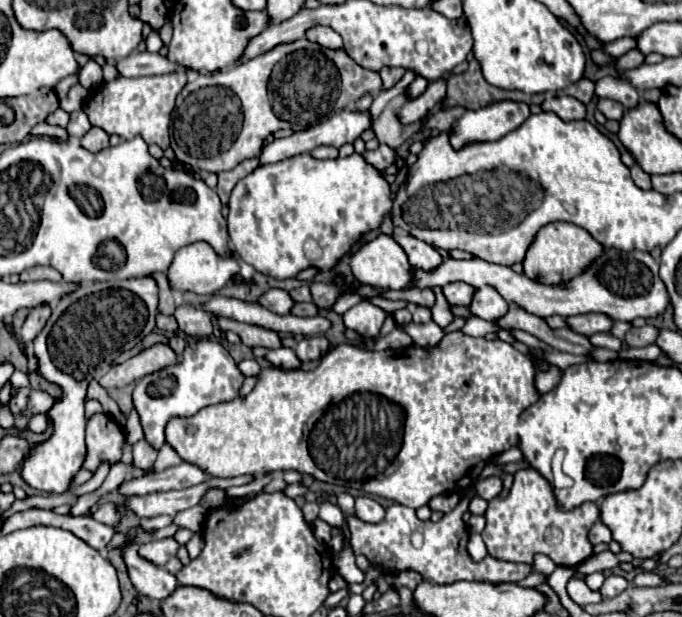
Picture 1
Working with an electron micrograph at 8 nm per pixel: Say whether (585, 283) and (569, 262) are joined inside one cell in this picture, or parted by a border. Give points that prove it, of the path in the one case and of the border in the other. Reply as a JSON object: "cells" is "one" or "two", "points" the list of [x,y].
{"cells":"two","points":[[523,273],[528,278],[537,280],[545,285],[563,286],[571,279],[576,278],[577,275],[583,274],[605,252],[605,249]]}

